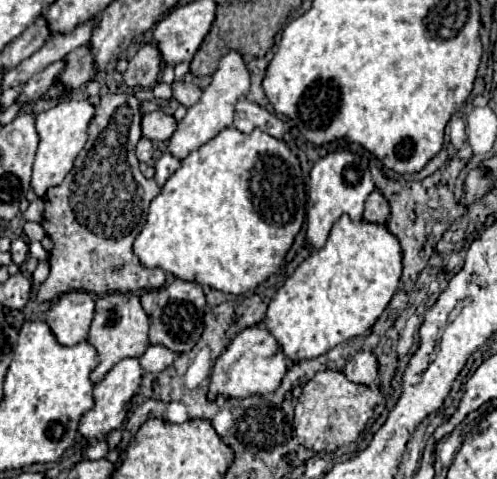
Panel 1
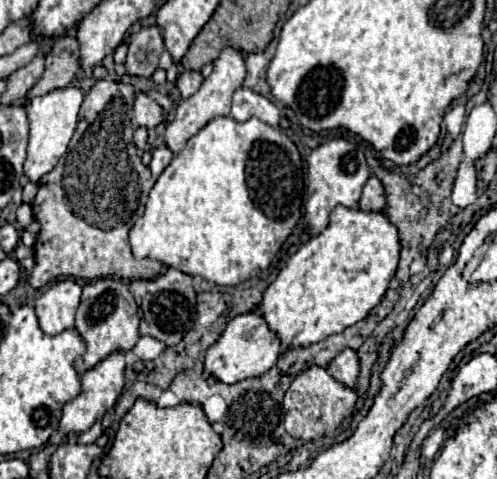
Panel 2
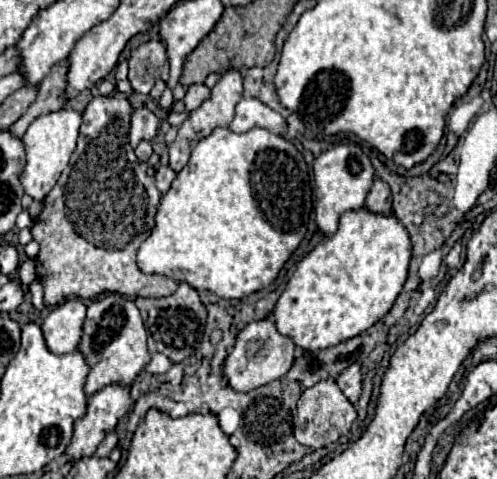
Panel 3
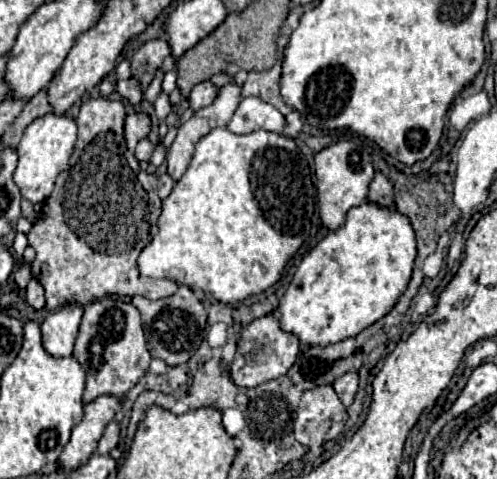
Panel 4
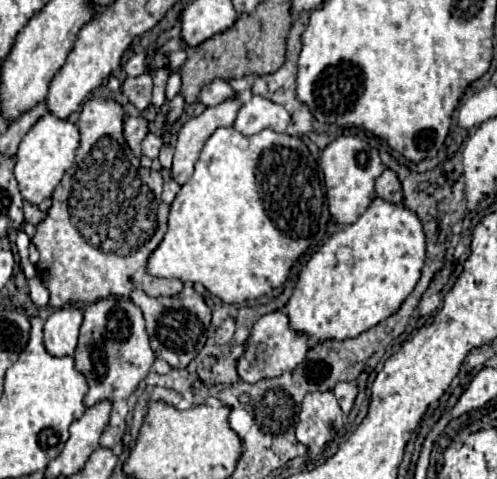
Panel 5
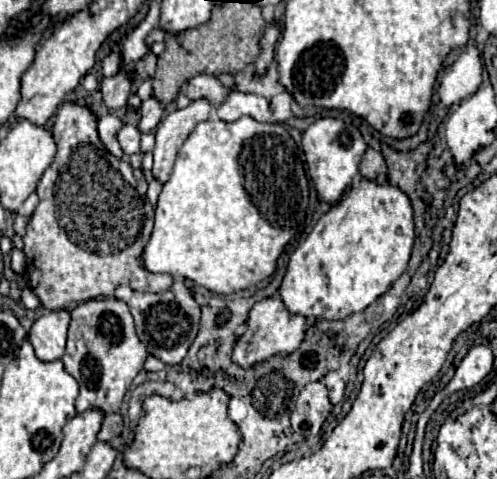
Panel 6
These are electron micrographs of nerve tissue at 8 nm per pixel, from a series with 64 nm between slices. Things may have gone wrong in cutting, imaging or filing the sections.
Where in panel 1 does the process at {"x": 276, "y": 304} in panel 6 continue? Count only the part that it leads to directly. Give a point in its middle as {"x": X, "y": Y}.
{"x": 254, "y": 364}

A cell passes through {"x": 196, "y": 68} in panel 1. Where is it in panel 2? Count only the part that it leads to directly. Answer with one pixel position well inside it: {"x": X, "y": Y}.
{"x": 246, "y": 20}

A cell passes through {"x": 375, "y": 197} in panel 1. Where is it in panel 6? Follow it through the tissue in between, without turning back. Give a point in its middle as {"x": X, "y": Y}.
{"x": 373, "y": 167}

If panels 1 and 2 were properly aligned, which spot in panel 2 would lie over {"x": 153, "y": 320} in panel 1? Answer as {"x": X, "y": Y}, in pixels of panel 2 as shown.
{"x": 144, "y": 306}

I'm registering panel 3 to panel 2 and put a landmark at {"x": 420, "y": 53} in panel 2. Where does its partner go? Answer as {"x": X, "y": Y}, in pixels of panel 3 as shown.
{"x": 421, "y": 59}

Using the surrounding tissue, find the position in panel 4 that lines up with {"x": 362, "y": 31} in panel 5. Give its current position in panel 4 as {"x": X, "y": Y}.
{"x": 354, "y": 31}

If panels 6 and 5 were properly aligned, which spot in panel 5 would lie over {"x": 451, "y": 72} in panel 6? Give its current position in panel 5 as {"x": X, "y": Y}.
{"x": 473, "y": 93}

